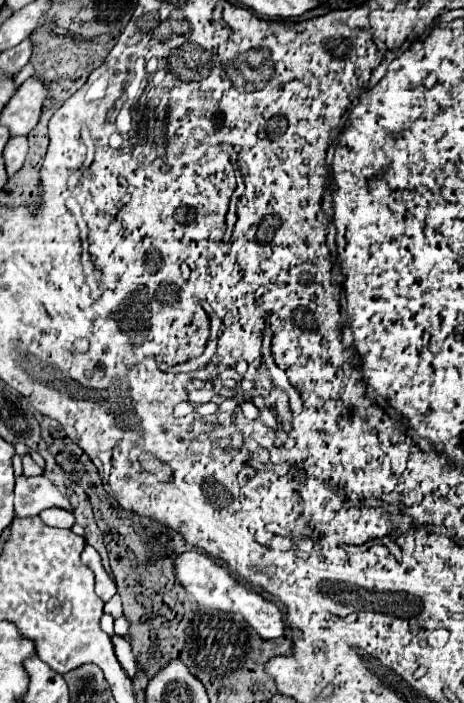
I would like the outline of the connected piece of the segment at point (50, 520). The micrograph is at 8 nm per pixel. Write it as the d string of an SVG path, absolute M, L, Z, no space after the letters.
M60 508L42 510L40 518L42 518L42 522L46 526L52 526L52 528L66 528L66 530L70 530L74 526L74 514L66 512L66 510L60 510Z

